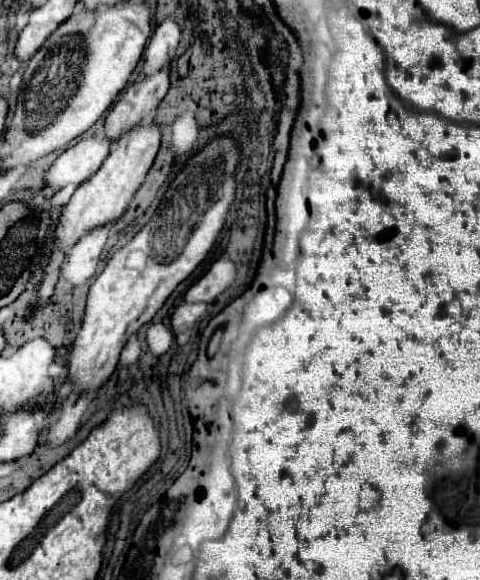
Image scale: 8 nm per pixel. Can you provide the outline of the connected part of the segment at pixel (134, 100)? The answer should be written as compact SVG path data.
M168 67L152 77L134 81L110 109L104 121L104 135L116 143L122 133L130 131L130 127L150 123L168 91L168 83Z

